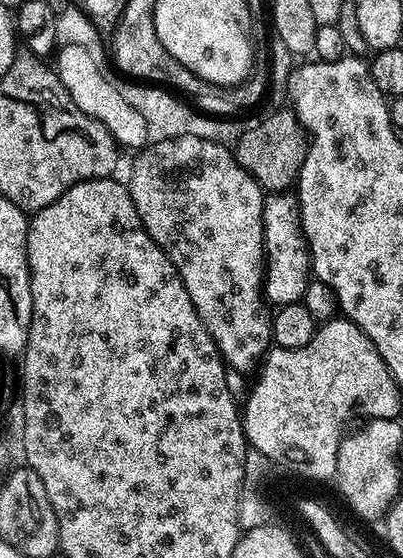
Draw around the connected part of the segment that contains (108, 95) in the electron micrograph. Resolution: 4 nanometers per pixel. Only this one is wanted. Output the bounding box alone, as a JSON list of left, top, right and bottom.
[56,45,150,151]

